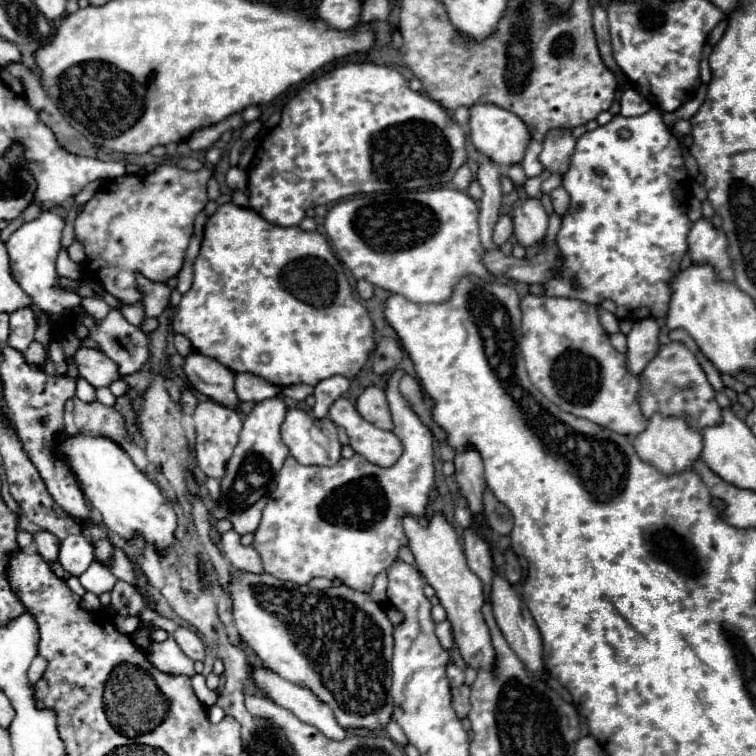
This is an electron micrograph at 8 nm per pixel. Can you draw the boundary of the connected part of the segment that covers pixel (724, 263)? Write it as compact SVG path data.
M699 218L689 232L689 252L695 264L711 264L721 280L733 282L733 260L723 228L717 228L707 218Z

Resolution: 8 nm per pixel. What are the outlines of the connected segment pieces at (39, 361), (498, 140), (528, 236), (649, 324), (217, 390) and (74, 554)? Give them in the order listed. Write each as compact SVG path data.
M35 342L27 348L27 352L25 352L23 356L25 356L25 360L27 360L33 368L43 368L43 364L45 364L45 352L43 352L43 348L41 348L39 344L35 344Z
M473 104L469 108L469 136L471 142L475 144L475 148L485 154L487 158L491 158L493 162L501 164L501 166L509 166L515 162L521 162L525 156L525 148L527 142L531 140L531 134L527 130L527 126L521 122L521 118L517 118L513 112L499 108L495 104Z
M517 198L513 204L513 226L521 246L533 246L545 238L549 214L539 198Z
M655 318L635 322L633 330L627 334L627 368L633 374L641 374L641 370L655 358L657 350L659 350L659 326Z
M189 354L185 360L185 374L189 382L201 394L209 396L213 402L227 406L231 410L239 410L239 396L235 392L235 374L221 366L217 360L203 354Z
M73 534L67 536L61 542L61 550L59 550L59 564L71 574L71 576L81 576L89 564L95 560L93 556L93 546L89 542L89 538L85 538L83 534Z

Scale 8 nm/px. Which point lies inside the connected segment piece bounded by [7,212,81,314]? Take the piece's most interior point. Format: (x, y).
(33, 247)

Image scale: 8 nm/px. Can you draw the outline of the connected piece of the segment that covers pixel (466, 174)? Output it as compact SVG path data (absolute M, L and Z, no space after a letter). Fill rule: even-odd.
M463 164L463 166L455 172L455 176L453 176L453 186L455 186L457 190L467 190L469 184L471 184L471 180L473 180L473 174L471 174L469 166Z

